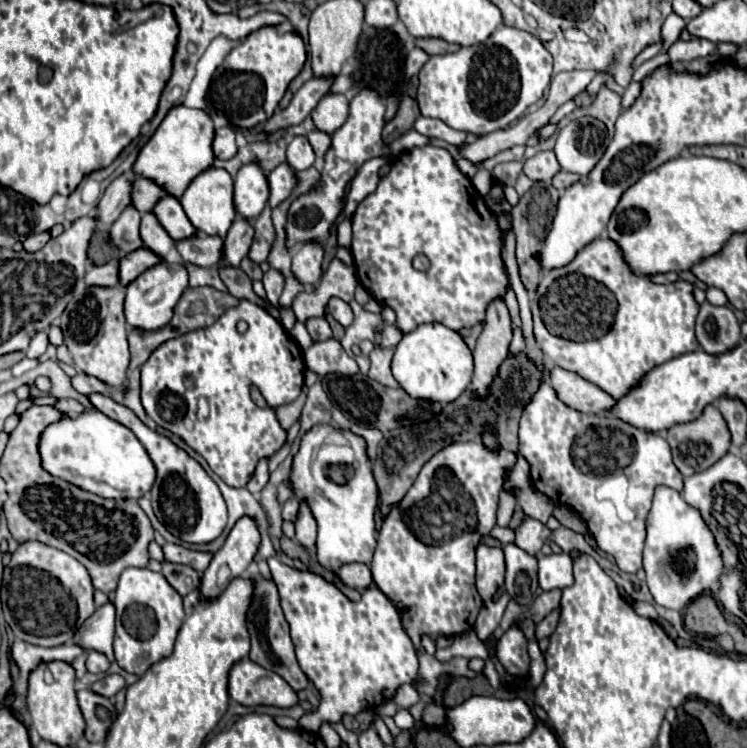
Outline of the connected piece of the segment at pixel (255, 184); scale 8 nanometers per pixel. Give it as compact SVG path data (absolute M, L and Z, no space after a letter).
M258 162L242 166L234 178L234 204L236 212L254 220L268 204L270 188L268 176Z

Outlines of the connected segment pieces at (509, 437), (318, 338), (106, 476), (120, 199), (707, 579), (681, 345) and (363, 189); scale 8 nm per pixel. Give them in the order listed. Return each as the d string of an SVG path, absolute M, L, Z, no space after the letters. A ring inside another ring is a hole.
M526 352L520 354L508 354L508 358L500 364L496 378L492 380L488 394L484 398L472 396L472 390L464 392L458 400L444 404L442 412L424 424L424 428L416 430L412 438L412 426L408 428L396 428L396 432L386 432L380 446L378 446L378 458L374 462L374 478L382 494L382 514L392 508L392 504L398 504L408 488L414 484L418 472L422 466L442 448L454 444L454 442L468 442L468 440L480 440L482 434L494 434L498 444L504 450L518 450L518 422L522 416L524 406L532 400L534 392L542 384L542 376L538 376L532 366Z
M324 316L308 320L306 328L308 328L308 332L310 332L310 336L312 336L314 342L324 342L324 340L332 338L332 330L330 330L330 326L328 326L328 322L326 322Z
M98 410L62 416L52 422L40 434L38 452L42 468L48 474L102 498L140 498L152 488L152 480L156 478L156 468L134 432Z
M120 174L118 178L114 178L110 182L110 186L106 188L106 192L98 204L100 222L112 224L120 216L120 212L132 202L132 186L134 186L134 182L126 174Z
M656 488L652 510L646 520L646 546L644 546L644 570L650 594L654 602L684 612L684 608L700 596L700 592L716 592L720 578L720 552L708 532L700 512L684 502L680 492L672 488Z
M610 238L592 240L570 264L548 270L538 284L538 290L530 296L530 308L534 316L534 336L542 352L554 364L594 382L616 400L636 388L652 368L680 354L694 352L700 346L694 334L698 314L694 286L686 280L676 280L672 284L650 282L628 266L620 246Z
M374 157L367 160L359 169L358 174L352 180L352 188L344 206L346 218L352 218L356 206L376 190L378 186L378 168L386 164L384 157Z

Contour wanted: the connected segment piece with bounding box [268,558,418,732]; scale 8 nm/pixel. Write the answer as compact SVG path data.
M278 558L268 560L272 578L280 592L280 602L284 616L290 624L290 636L296 648L296 658L302 672L320 692L320 706L314 712L304 714L298 720L298 726L306 732L318 732L322 722L342 722L344 714L360 714L364 710L374 710L386 702L390 702L396 690L402 684L410 684L418 674L418 656L412 646L410 636L406 634L398 608L380 592L378 588L366 588L362 592L360 602L352 602L346 598L332 582L314 574L310 570L298 570L282 564Z

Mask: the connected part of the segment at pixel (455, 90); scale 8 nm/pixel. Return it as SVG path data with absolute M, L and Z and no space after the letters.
M500 26L484 44L460 48L458 52L452 54L430 56L418 76L420 86L416 100L424 116L438 118L456 130L484 136L494 130L506 128L514 120L522 118L526 108L542 98L544 90L550 84L550 74L552 74L552 54L534 34L512 26Z

